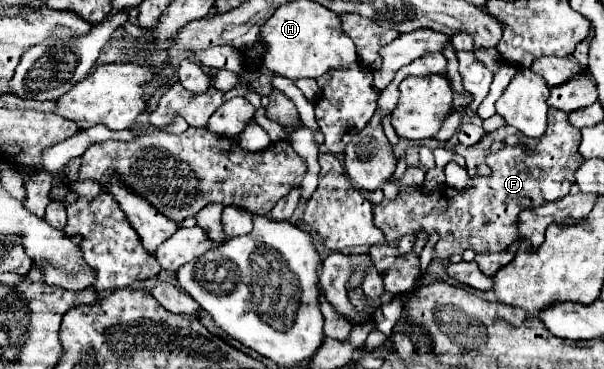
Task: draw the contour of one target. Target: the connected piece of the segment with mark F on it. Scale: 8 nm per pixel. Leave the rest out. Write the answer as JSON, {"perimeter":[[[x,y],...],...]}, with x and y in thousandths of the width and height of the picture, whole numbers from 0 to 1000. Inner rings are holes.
{"perimeter":[[[912,293],[909,320],[912,331],[902,352],[902,369],[869,385],[869,396],[879,396],[879,412],[869,412],[866,396],[839,390],[829,396],[823,412],[813,407],[816,379],[839,379],[839,369],[846,363],[843,352],[859,363],[846,341],[833,341],[816,363],[806,363],[800,385],[786,396],[760,390],[753,412],[770,428],[773,466],[783,482],[783,509],[753,515],[747,504],[727,504],[714,526],[700,526],[697,509],[671,509],[657,526],[657,537],[634,537],[634,547],[618,564],[621,612],[634,629],[637,667],[618,667],[611,678],[611,694],[627,748],[634,753],[634,775],[641,791],[664,797],[694,775],[694,699],[680,683],[667,705],[667,694],[657,688],[657,661],[671,634],[687,634],[694,623],[704,623],[707,634],[727,629],[727,656],[720,661],[727,699],[763,688],[773,672],[790,688],[833,683],[859,640],[856,591],[863,569],[899,558],[942,526],[942,509],[952,493],[952,461],[965,444],[965,423],[959,423],[955,412],[962,358],[959,347],[942,336],[935,304]],[[800,439],[816,461],[810,482],[793,482],[786,472],[786,455]]]}

